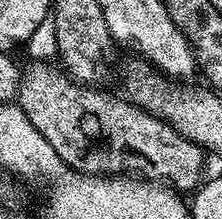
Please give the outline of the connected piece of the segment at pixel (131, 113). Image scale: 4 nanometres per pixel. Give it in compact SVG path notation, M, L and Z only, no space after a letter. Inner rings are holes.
M35 65L20 76L17 104L68 170L92 175L139 172L144 182L165 184L181 193L197 189L203 177L204 148L130 100L103 91L79 84L62 68Z

